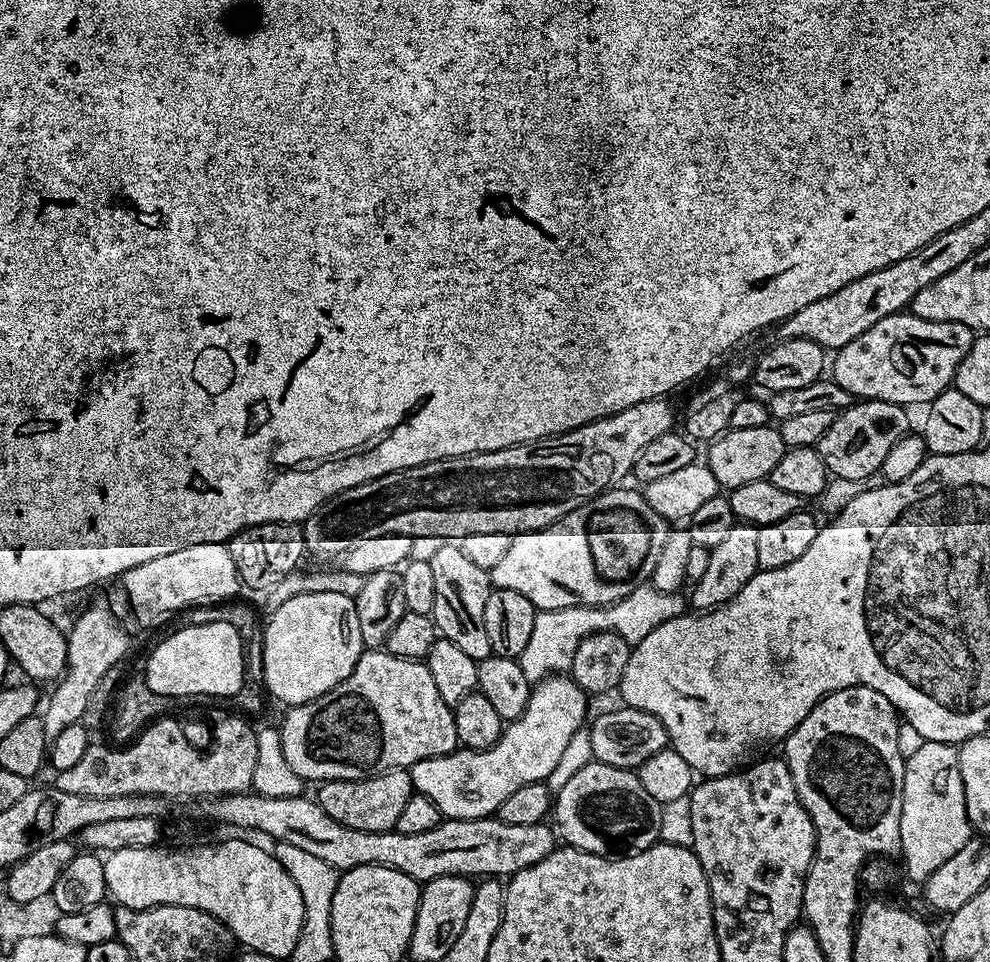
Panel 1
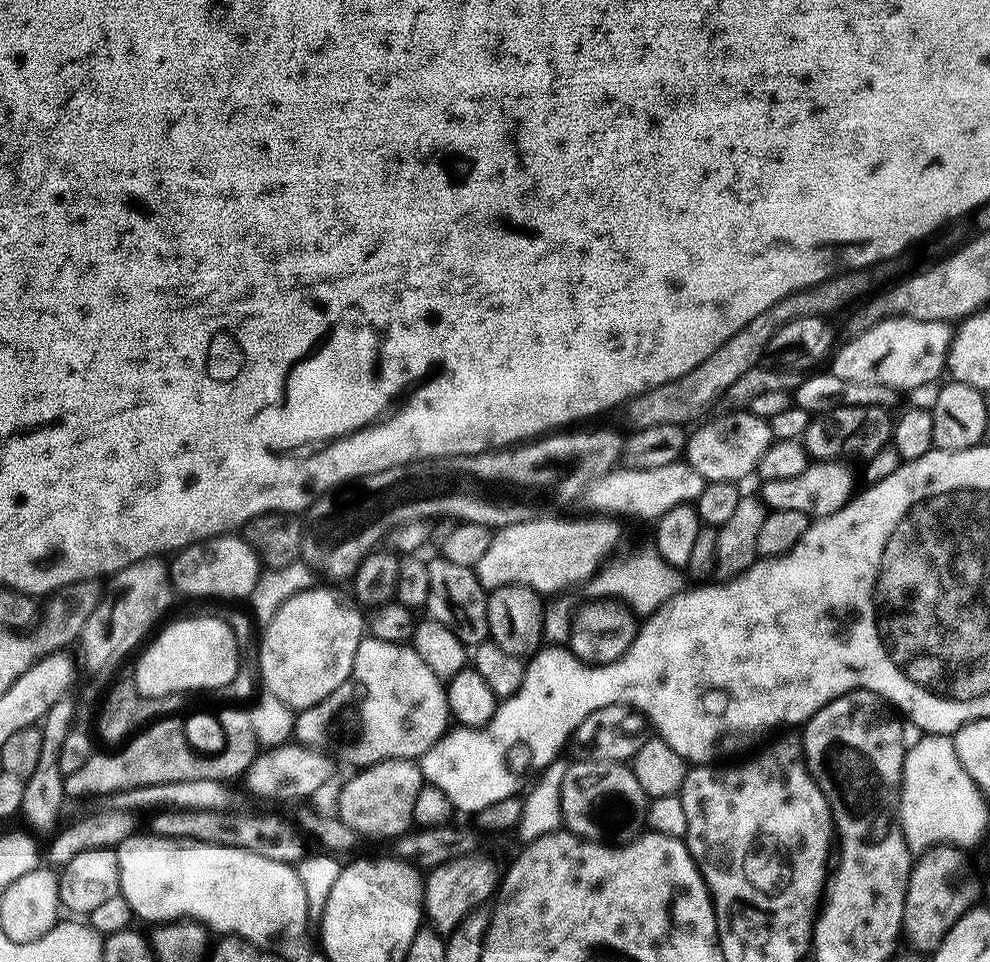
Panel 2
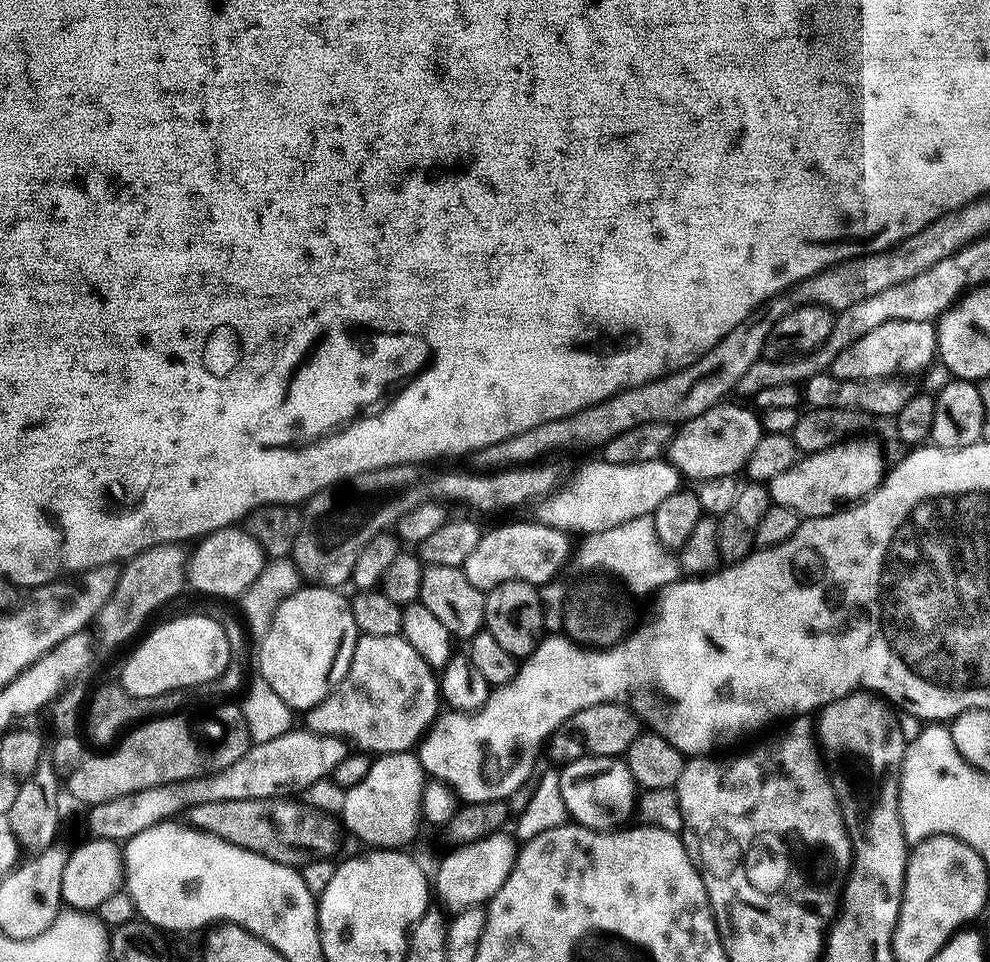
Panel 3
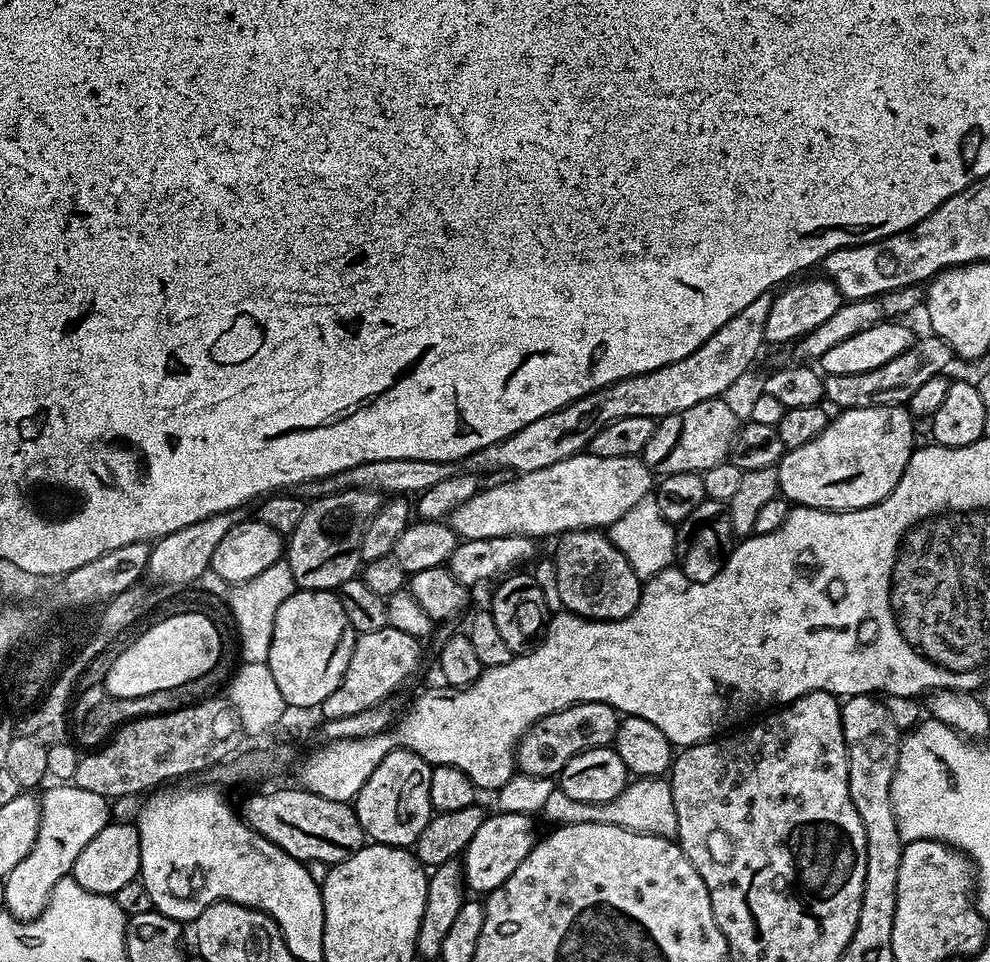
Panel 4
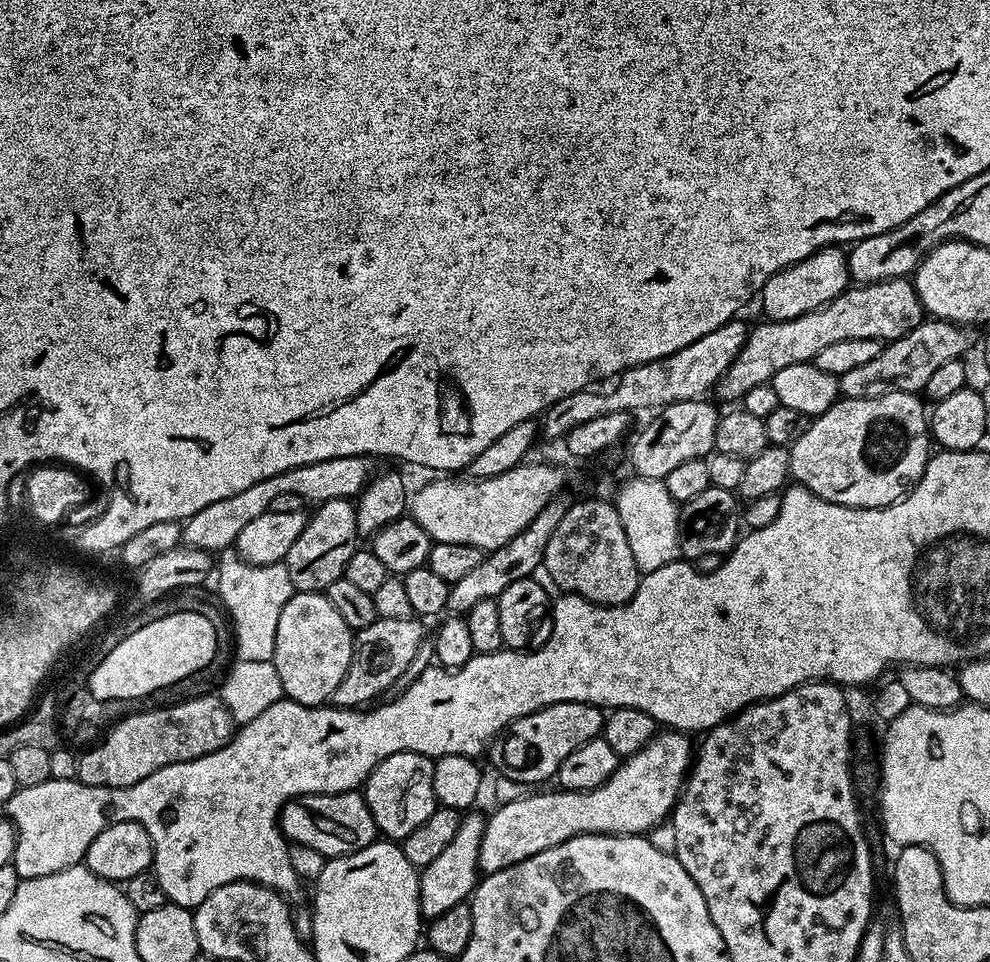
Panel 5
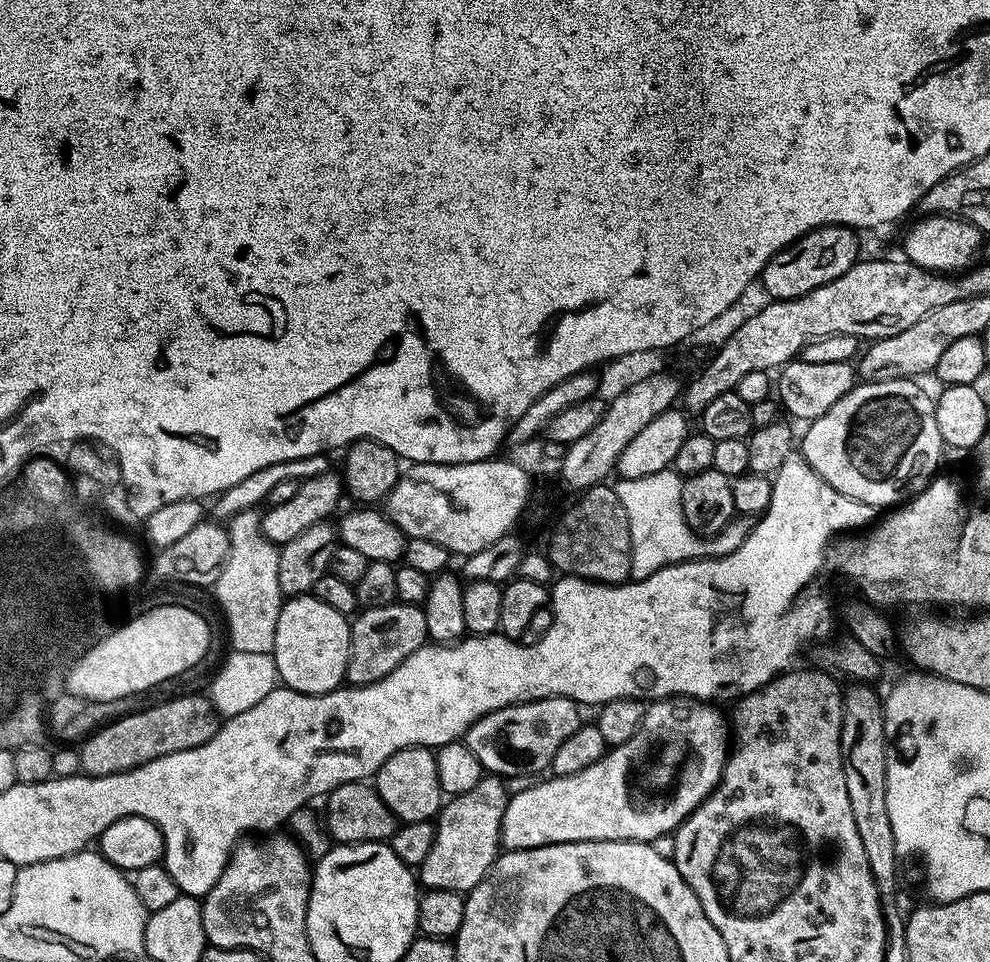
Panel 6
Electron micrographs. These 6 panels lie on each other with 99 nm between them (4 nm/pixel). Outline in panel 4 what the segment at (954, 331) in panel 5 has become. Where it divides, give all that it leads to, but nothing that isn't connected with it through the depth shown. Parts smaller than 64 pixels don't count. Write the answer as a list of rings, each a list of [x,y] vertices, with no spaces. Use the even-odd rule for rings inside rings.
[[[928,334],[925,340],[917,339],[898,358],[886,362],[886,366],[878,366],[869,372],[862,374],[834,374],[825,375],[824,400],[833,409],[845,408],[871,408],[878,404],[907,405],[908,399],[927,382],[929,378],[941,375],[944,367],[954,357],[953,349],[935,334]]]

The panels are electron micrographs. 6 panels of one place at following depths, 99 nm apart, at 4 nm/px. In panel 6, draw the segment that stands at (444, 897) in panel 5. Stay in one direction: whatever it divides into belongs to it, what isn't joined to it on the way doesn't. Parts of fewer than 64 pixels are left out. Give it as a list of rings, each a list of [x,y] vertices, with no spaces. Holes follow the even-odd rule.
[[[485,775],[484,779],[478,782],[478,786],[474,786],[474,790],[466,790],[466,794],[451,797],[441,807],[434,820],[436,826],[434,846],[430,846],[430,854],[426,854],[426,862],[418,865],[418,880],[425,889],[450,890],[467,894],[474,886],[478,886],[478,882],[482,882],[482,878],[490,871],[492,863],[502,851],[500,843],[502,814],[506,814],[510,795],[509,789],[504,789],[504,784],[505,781],[501,777]]]

